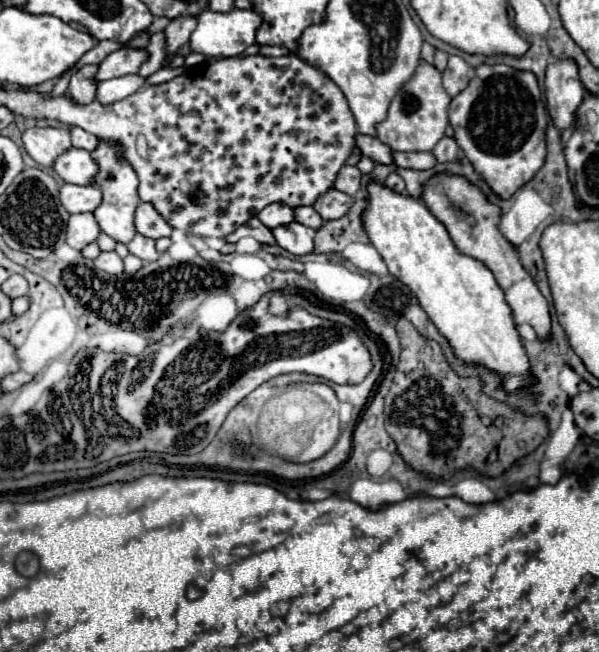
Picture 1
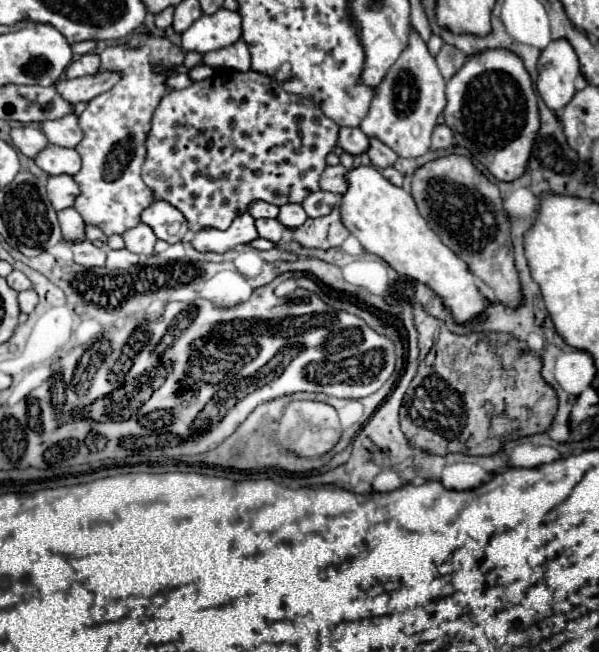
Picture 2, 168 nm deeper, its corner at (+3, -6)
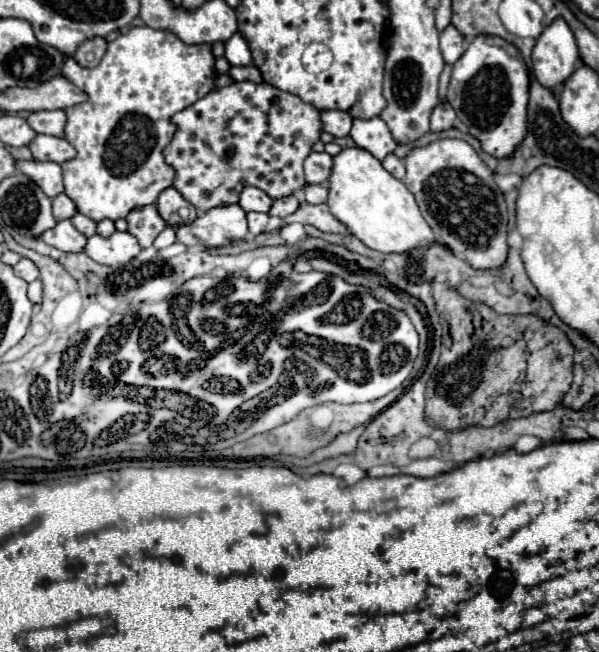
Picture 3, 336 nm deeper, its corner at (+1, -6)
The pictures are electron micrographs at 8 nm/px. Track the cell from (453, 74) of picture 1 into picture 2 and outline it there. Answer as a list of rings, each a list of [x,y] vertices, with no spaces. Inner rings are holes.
[[[443,45],[435,59],[437,59],[437,67],[439,67],[443,79],[451,79],[467,61],[467,57],[457,47],[451,47],[451,45]]]

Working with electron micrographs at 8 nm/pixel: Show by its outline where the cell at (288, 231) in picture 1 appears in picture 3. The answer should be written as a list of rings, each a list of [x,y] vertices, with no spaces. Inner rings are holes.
[[[249,211],[249,213],[247,213],[247,223],[249,223],[249,233],[259,235],[261,231],[265,231],[265,227],[267,227],[267,223],[269,223],[269,215],[267,215],[267,213]]]

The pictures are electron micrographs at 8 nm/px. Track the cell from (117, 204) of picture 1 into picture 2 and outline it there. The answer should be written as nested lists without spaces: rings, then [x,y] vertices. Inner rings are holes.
[[[137,33],[129,41],[107,47],[101,53],[101,69],[121,71],[123,77],[113,89],[91,99],[87,109],[79,115],[79,125],[85,137],[77,145],[77,153],[81,155],[83,167],[73,179],[81,187],[75,209],[81,213],[87,225],[99,227],[107,237],[123,235],[135,227],[141,221],[141,211],[155,201],[153,193],[141,179],[141,165],[145,159],[143,141],[159,99],[169,91],[163,85],[169,73],[153,73],[151,67],[181,65],[183,57],[183,49],[175,47],[163,37],[145,33]]]

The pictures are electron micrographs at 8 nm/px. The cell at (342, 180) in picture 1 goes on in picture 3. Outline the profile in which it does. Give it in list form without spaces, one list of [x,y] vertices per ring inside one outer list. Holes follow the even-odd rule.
[[[311,151],[303,163],[303,169],[307,183],[325,183],[331,171],[331,155],[327,155],[325,151],[323,153]]]

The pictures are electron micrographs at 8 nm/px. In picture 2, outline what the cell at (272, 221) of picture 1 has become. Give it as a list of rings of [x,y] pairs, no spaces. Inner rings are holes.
[[[255,201],[249,207],[249,215],[253,219],[277,219],[279,207],[275,207],[271,203],[265,203],[265,201]]]

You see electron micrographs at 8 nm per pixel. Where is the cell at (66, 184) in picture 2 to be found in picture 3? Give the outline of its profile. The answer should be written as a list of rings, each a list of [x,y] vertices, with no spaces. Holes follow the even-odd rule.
[[[21,159],[15,163],[21,173],[25,173],[29,179],[33,179],[47,197],[55,197],[63,191],[63,177],[61,177],[61,167],[57,163],[49,161],[35,161],[35,159]]]

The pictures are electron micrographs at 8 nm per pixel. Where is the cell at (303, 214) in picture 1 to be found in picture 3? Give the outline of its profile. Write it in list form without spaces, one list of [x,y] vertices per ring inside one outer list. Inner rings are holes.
[[[285,197],[285,199],[273,199],[273,207],[269,209],[269,215],[275,215],[275,217],[287,217],[291,215],[295,209],[299,207],[299,201],[295,197]]]

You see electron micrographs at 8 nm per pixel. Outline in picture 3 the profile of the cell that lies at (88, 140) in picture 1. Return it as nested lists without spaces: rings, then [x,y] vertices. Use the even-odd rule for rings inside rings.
[[[55,109],[55,111],[35,111],[27,117],[27,123],[35,133],[45,133],[45,135],[55,135],[63,137],[63,127],[65,127],[65,111]]]

